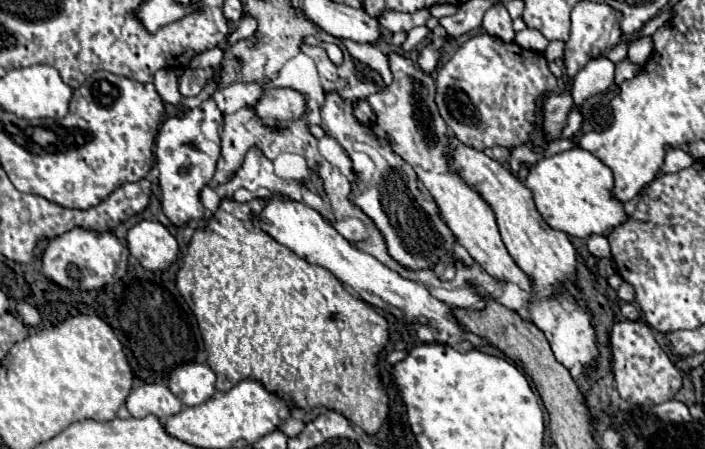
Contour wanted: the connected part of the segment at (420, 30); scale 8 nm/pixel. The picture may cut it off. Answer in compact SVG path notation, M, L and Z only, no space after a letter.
M424 25L413 28L407 33L405 42L400 46L401 53L407 53L417 48L420 43L431 33Z

